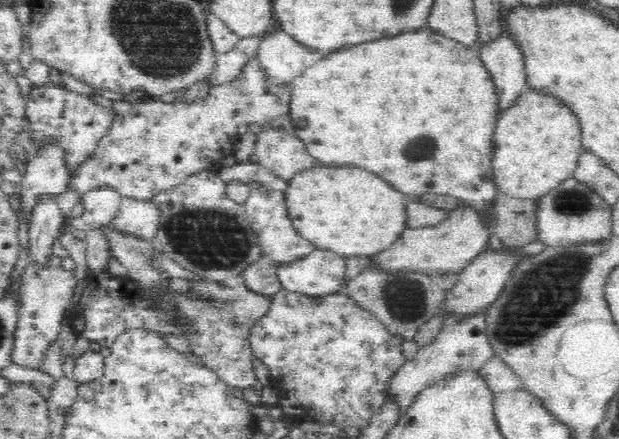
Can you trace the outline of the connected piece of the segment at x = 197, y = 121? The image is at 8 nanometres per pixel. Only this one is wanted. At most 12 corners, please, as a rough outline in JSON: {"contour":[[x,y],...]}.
{"contour":[[250,57],[199,100],[113,101],[68,186],[151,200],[290,113]]}

